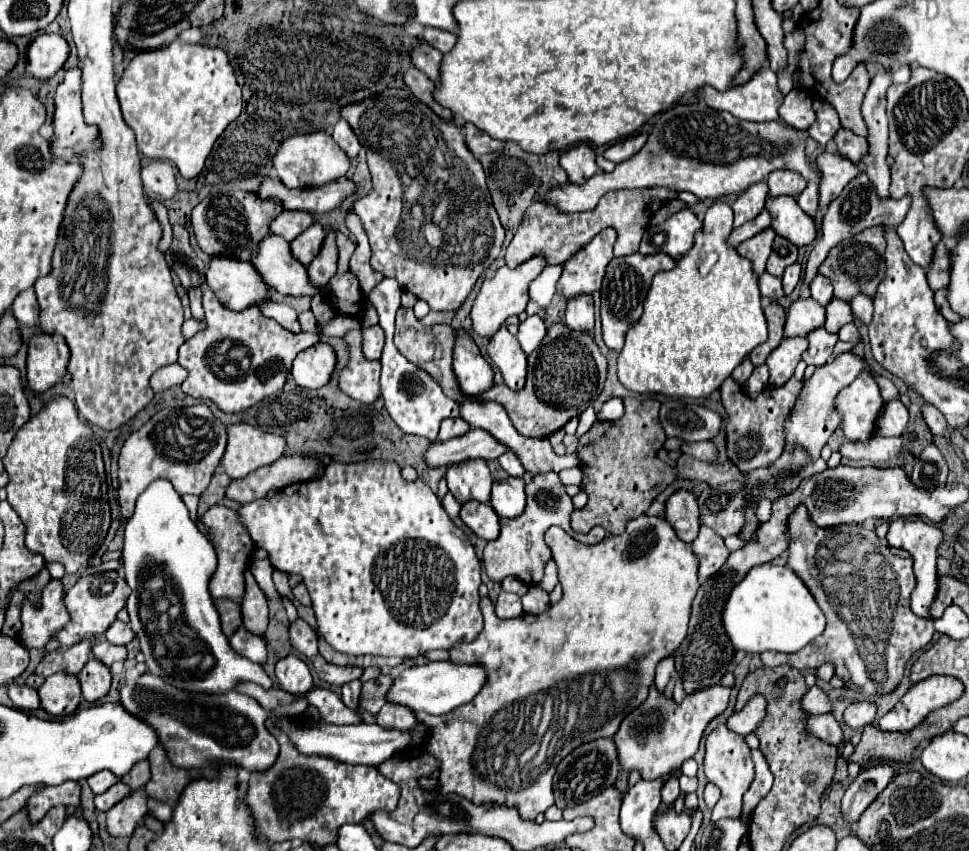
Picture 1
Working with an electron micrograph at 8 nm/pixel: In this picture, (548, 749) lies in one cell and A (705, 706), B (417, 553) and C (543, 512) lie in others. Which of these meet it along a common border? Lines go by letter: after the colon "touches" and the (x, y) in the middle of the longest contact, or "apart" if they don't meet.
A: touches (632, 711)
B: touches (478, 633)
C: touches (569, 535)

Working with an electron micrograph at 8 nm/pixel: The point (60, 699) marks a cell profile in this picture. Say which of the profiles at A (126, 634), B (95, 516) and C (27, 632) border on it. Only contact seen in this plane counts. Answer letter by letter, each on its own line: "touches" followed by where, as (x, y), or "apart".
A: apart
B: apart
C: apart

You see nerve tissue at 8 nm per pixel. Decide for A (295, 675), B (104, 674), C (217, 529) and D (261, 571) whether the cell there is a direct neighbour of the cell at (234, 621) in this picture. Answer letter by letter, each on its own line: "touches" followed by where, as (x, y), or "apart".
A: apart
B: apart
C: touches (227, 599)
D: apart

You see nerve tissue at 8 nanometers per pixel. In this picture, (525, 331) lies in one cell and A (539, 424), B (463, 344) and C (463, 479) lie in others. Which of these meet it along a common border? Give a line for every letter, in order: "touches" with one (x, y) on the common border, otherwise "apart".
A: touches (540, 342)
B: apart
C: apart

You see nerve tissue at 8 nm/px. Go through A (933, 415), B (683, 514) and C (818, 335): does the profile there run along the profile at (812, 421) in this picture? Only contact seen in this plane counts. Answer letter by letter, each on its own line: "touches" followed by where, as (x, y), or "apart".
A: apart
B: apart
C: touches (826, 363)

